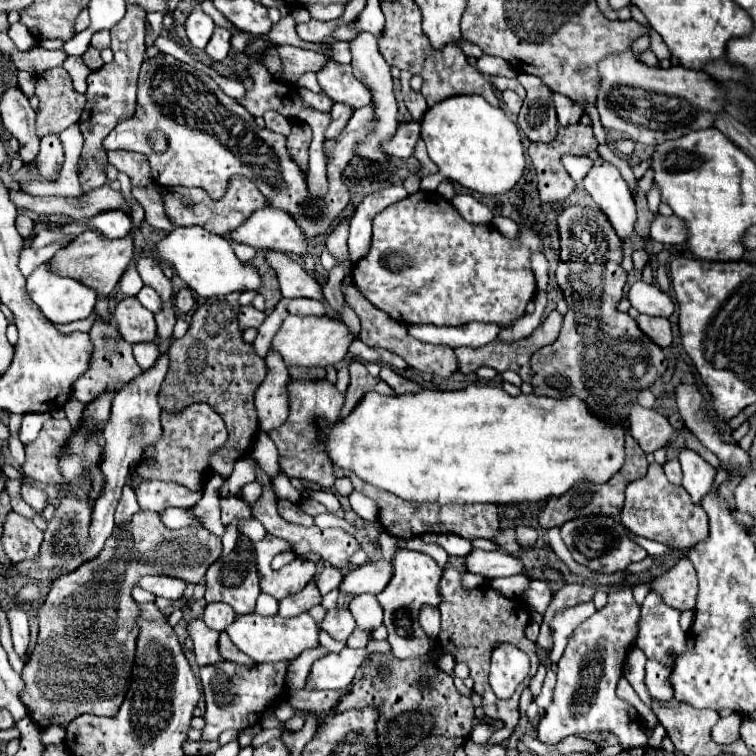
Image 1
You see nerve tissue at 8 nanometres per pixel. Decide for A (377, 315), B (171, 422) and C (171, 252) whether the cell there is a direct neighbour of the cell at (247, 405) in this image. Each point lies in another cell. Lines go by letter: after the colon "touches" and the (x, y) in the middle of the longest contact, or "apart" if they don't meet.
A: apart
B: touches (216, 412)
C: touches (221, 296)

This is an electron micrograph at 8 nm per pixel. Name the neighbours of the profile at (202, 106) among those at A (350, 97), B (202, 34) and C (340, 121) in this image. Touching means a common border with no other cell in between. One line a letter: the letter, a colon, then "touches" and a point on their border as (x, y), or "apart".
A: touches (363, 106)
B: apart
C: touches (344, 127)

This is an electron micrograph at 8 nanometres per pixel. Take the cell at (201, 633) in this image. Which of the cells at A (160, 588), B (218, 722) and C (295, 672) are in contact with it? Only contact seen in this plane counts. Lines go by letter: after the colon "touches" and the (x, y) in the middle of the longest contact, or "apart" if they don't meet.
A: apart
B: touches (211, 663)
C: apart

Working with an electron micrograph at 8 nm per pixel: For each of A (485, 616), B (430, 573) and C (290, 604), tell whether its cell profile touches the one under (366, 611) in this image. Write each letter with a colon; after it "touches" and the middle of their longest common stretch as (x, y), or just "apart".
A: apart
B: touches (381, 607)
C: apart

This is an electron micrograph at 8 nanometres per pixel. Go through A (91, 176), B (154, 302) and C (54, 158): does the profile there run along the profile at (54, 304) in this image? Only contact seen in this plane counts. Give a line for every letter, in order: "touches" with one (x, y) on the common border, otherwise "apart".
A: apart
B: apart
C: apart

